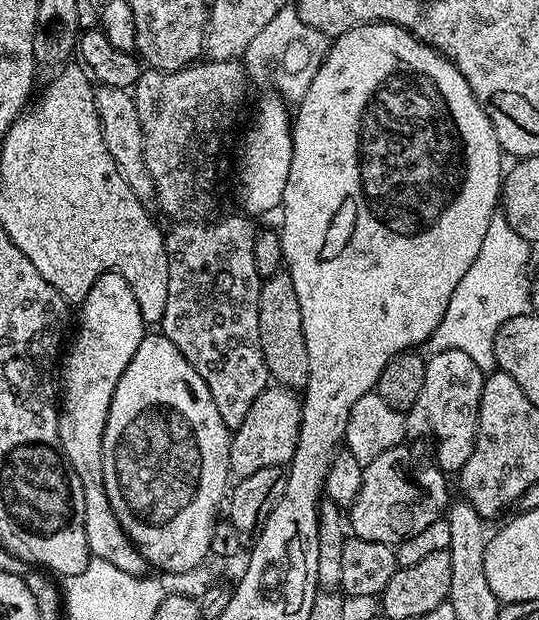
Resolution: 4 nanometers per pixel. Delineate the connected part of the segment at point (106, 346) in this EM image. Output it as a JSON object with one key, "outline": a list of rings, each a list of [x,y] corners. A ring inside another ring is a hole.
{"outline":[[[112,272],[99,276],[95,284],[91,284],[91,292],[87,292],[85,299],[79,303],[79,310],[81,319],[77,322],[77,335],[74,336],[69,351],[68,346],[64,351],[63,361],[59,366],[57,423],[61,450],[85,489],[83,524],[87,528],[90,555],[115,564],[115,568],[122,572],[144,575],[147,570],[145,558],[121,529],[105,495],[101,441],[107,428],[107,416],[115,388],[119,384],[119,376],[123,376],[127,364],[131,364],[131,356],[139,352],[139,344],[147,333],[147,323],[139,312],[139,300],[135,300],[131,284],[127,284],[123,276]]]}

